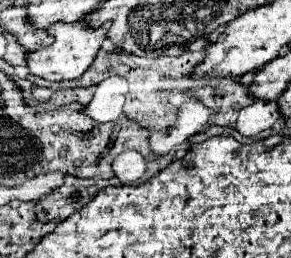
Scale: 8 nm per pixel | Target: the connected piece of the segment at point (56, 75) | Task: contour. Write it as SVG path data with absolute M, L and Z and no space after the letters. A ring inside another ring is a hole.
M86 21L76 23L54 23L46 31L54 35L54 43L48 47L42 47L38 51L28 53L28 67L30 73L44 77L48 81L64 81L64 79L78 79L94 61L98 49L102 47L106 33L110 29L110 23L104 23L100 27L90 27Z

